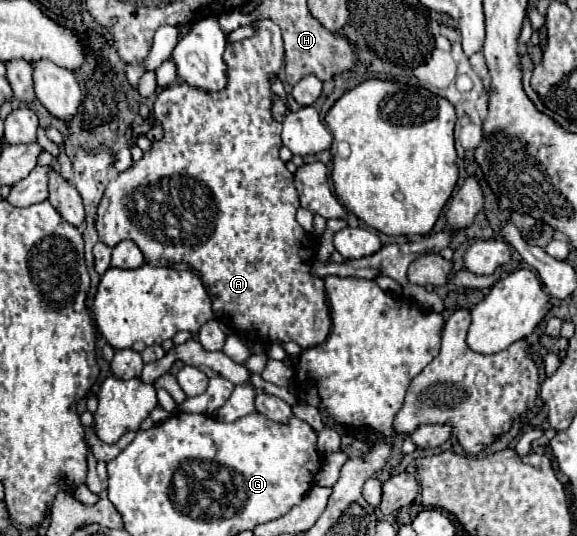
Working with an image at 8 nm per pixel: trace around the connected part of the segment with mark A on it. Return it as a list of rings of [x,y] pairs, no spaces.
[[[265,19],[265,21],[257,21],[253,23],[257,27],[257,35],[251,39],[243,39],[237,43],[227,43],[225,49],[225,63],[229,69],[229,85],[227,89],[223,89],[221,93],[201,93],[201,89],[193,89],[191,85],[185,83],[175,83],[167,89],[163,89],[159,93],[159,97],[153,103],[153,117],[161,123],[163,127],[163,137],[159,141],[153,141],[151,149],[143,153],[143,157],[133,163],[127,171],[119,173],[117,179],[113,179],[107,189],[105,195],[101,199],[101,205],[97,209],[97,233],[99,239],[105,241],[107,245],[117,245],[121,241],[133,241],[145,255],[145,263],[153,265],[153,267],[169,267],[173,263],[189,263],[193,269],[199,271],[201,275],[201,283],[205,285],[207,293],[211,295],[213,301],[213,313],[217,319],[225,321],[233,333],[243,335],[247,341],[251,343],[267,343],[267,345],[281,345],[287,341],[295,341],[299,343],[303,349],[307,347],[315,347],[321,345],[329,331],[331,331],[331,313],[327,307],[327,297],[325,297],[325,289],[323,289],[323,279],[311,273],[311,263],[317,255],[317,245],[319,245],[319,237],[307,233],[295,219],[295,213],[299,209],[299,197],[293,185],[293,173],[285,167],[285,163],[279,157],[279,149],[281,149],[281,123],[277,123],[271,115],[271,107],[275,101],[275,93],[271,89],[273,77],[279,73],[281,65],[283,65],[283,39],[281,39],[281,29]]]

